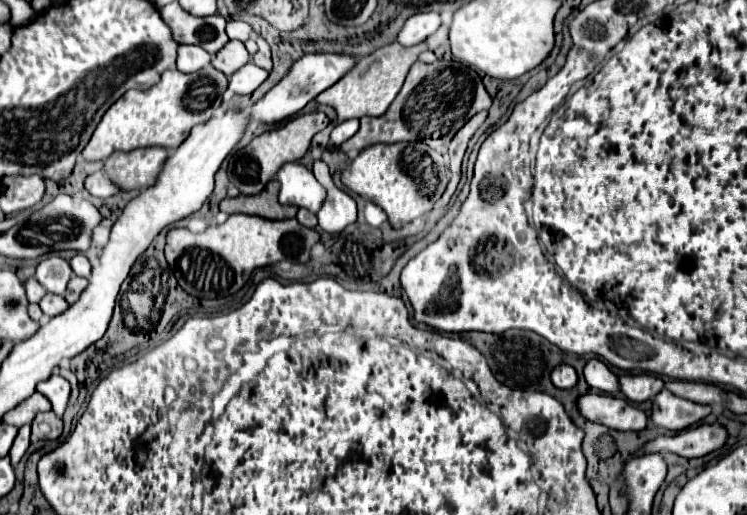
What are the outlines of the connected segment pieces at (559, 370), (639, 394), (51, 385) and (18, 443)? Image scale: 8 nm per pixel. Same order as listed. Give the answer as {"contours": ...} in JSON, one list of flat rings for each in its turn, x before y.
{"contours":[[[559,364,553,372,551,372,551,380,557,388,573,388,577,384,577,372,573,366,567,364]],[[623,374,619,376,621,392,631,402,645,402,663,390,663,380,651,374]],[[53,374,51,378,43,380,41,384,37,384,37,392,49,398,49,402,53,404,53,412,57,416,63,416,67,408,67,400,69,400,69,382,63,376]],[[29,424,19,428,19,434,17,434,17,438,15,438,15,442,13,442,11,450,9,450,9,458,13,460,13,466,17,466,17,462,27,452,27,448,29,448,29,434,31,434,31,426]]]}

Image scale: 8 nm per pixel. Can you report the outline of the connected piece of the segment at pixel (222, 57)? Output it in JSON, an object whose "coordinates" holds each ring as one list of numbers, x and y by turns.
{"coordinates":[[229,40,225,48,221,48,221,52,217,52,211,60,211,64,225,76,235,74,247,62,249,62,249,52,241,40]]}

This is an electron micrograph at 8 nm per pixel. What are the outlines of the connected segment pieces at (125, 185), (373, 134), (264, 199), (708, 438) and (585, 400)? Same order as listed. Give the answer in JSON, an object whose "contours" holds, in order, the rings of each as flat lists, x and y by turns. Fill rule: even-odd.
{"contours":[[[137,148,129,154,113,152,105,160,103,170,107,178,113,184,117,184,117,188,123,190,147,188,155,182,165,158,167,158,165,148]],[[415,62,405,78,403,88,395,96,393,104,383,116,377,118,361,118,361,128,355,136,351,136,347,142,341,144,341,150,347,154,349,150,361,152,363,148,383,142,415,142,425,138,441,138,447,134,455,134,473,114,479,110,487,110,491,106,491,96,487,94,481,78,475,70,451,62,435,62,435,64,423,64]],[[277,180,271,182,271,186,259,194,253,196,237,196,237,198,225,198,219,208,225,214,253,214,253,216,261,216,261,218,269,218,269,220,285,220,285,218,295,218,297,208,293,206,283,206,277,202,277,192,279,192,279,184]],[[699,424,695,428,687,428,675,436,661,436,653,442,645,444,639,454,649,452,673,452,683,458,699,458,717,448,721,448,727,440,727,430,721,424]],[[583,394,577,398,577,408,585,420,613,430,643,430,647,426,647,416,639,408,609,394]]]}

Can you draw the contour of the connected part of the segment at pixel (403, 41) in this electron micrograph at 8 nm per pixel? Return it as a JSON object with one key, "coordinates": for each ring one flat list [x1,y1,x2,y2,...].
{"coordinates":[[423,12,423,14,411,16,411,18,405,22,405,28,399,32,397,42,399,42,401,46,415,46,415,44,427,40,439,26,441,26,439,14]]}

